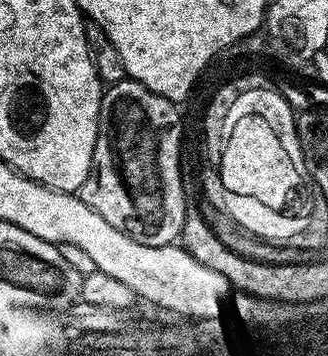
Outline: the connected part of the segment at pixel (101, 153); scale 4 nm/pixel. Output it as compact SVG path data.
M127 77L105 86L100 96L98 137L94 145L92 168L78 194L83 203L98 213L98 217L106 217L114 229L126 233L142 245L166 247L175 244L183 228L186 186L179 171L182 144L180 110L177 104L171 103L166 97L146 89L146 85L137 79Z

